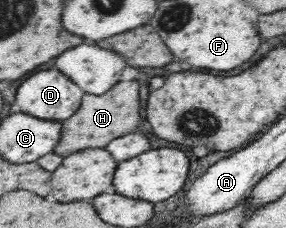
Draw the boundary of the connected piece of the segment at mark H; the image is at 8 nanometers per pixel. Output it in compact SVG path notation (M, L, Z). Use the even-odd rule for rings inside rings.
M120 82L118 86L114 86L114 90L102 96L86 94L78 114L62 122L62 136L60 136L58 146L54 148L54 154L66 158L78 150L105 148L114 138L134 132L138 124L140 124L140 102L138 102L138 84L136 82Z

